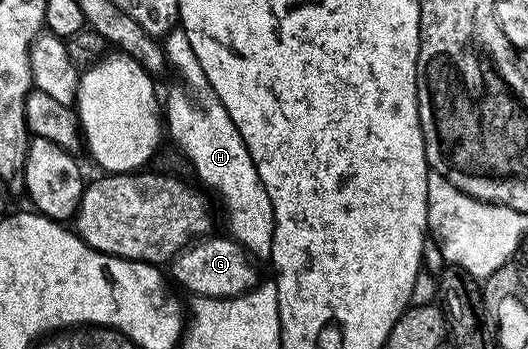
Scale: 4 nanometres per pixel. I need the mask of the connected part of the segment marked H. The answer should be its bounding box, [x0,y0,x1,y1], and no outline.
[164,29,274,260]

